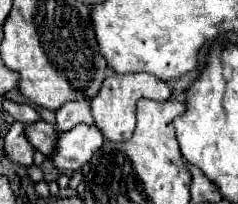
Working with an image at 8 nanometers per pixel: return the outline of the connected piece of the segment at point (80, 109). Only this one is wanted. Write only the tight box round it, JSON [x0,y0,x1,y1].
[56,100,92,132]

